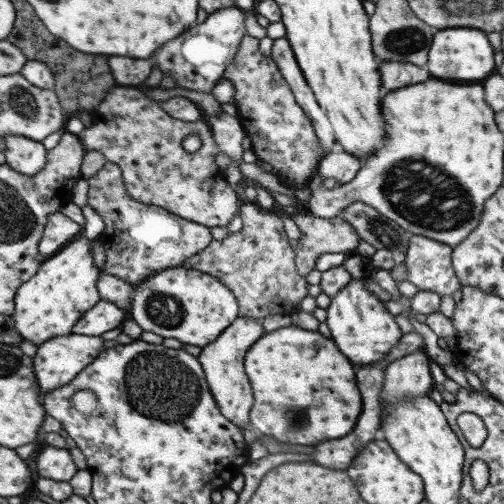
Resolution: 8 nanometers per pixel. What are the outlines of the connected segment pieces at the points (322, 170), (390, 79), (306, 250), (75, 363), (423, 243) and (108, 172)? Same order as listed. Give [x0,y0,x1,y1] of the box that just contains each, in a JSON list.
[[318,149,361,183],[379,60,430,90],[291,212,360,276],[32,333,104,394],[405,234,462,297],[87,162,212,286]]

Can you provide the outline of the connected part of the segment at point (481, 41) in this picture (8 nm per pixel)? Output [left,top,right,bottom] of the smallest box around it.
[428,28,495,80]

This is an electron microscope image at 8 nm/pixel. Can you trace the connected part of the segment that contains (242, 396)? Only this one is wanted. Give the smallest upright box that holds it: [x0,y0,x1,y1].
[197,316,264,429]

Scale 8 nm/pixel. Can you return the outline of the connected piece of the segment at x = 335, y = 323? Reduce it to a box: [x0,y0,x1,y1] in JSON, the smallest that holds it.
[325,278,403,364]

